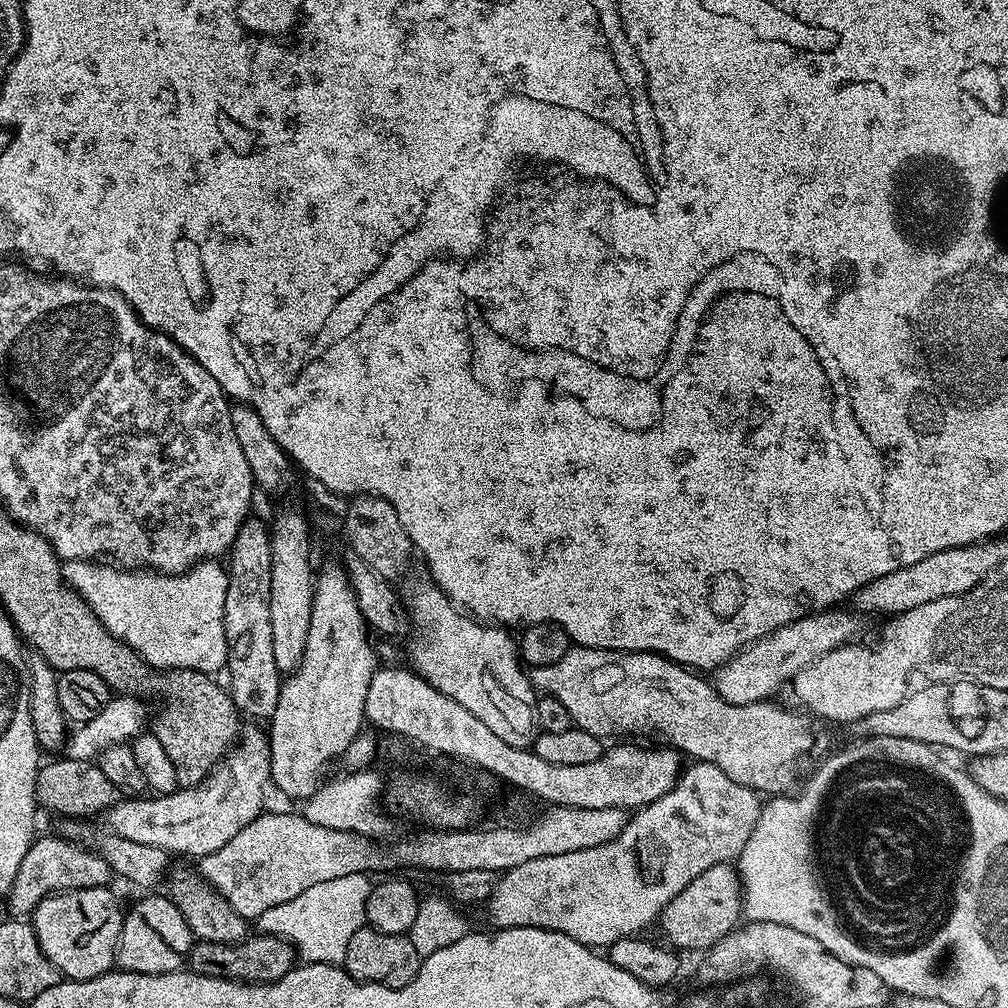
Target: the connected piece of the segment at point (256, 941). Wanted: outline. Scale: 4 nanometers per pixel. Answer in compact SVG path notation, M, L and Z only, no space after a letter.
M263 934L249 935L248 939L237 944L219 944L201 940L193 943L192 951L188 953L186 960L191 971L203 976L217 976L250 984L269 984L281 980L298 964L295 946L288 940Z

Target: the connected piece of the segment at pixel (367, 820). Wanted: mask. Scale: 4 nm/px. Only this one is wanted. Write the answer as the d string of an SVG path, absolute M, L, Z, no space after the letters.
M352 770L347 774L349 776L340 776L333 784L325 783L309 800L303 801L302 815L310 822L314 822L314 826L380 838L387 830L388 822L382 811L382 784L380 788L379 778L372 770Z

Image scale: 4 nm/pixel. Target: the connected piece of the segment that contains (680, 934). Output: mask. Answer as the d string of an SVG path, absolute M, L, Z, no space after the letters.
M731 863L710 866L670 901L658 917L658 925L664 931L663 939L673 949L689 948L703 953L714 947L727 932L733 931L742 920L742 885L740 873Z

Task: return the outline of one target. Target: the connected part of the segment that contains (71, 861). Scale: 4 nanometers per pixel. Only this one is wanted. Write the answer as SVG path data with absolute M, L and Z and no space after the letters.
M59 834L41 835L33 840L30 850L26 850L26 858L22 858L22 866L18 866L16 881L12 891L6 897L9 913L24 918L31 914L48 896L56 892L69 892L75 888L107 888L114 880L112 868L99 851L92 852L83 843L65 840Z

